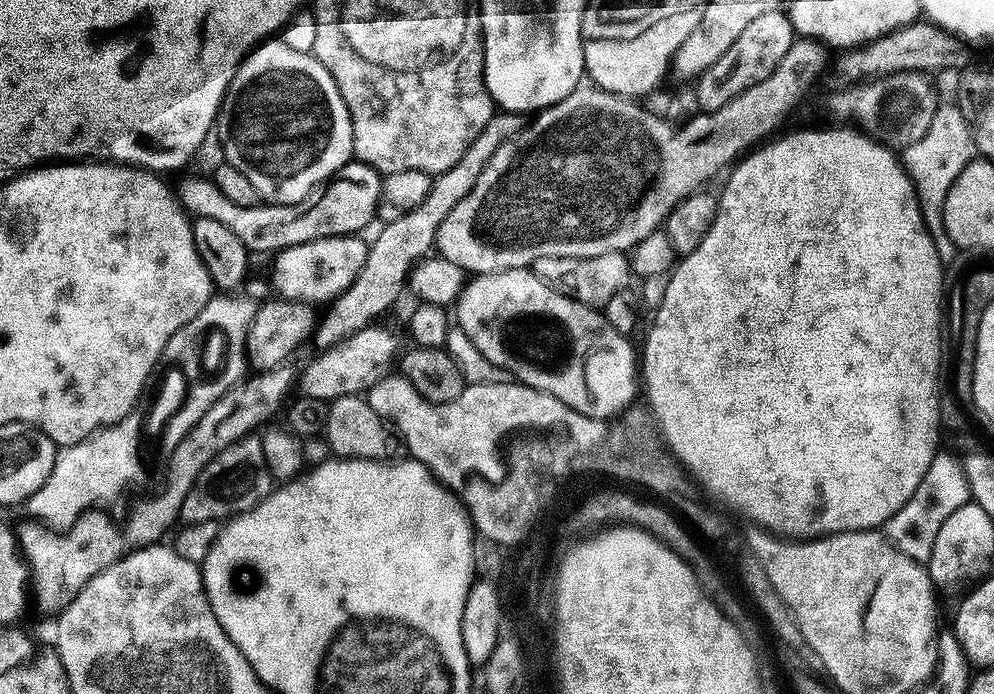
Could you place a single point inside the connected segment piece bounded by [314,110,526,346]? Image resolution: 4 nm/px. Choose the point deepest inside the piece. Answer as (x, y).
(402, 242)

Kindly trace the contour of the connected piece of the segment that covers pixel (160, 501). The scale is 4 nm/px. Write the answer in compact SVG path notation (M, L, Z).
M288 366L278 368L269 368L268 371L259 374L249 375L240 383L234 385L228 392L222 394L220 398L211 406L206 414L202 415L192 429L182 438L176 448L171 449L168 460L168 473L164 476L165 488L157 496L152 496L149 500L140 500L128 512L128 517L124 520L124 525L119 528L110 517L104 512L98 510L85 510L66 530L57 530L49 527L43 522L32 522L34 524L24 524L18 528L18 548L22 553L22 560L27 565L27 571L30 573L30 592L36 595L36 604L44 612L53 612L59 614L63 612L65 606L73 600L77 594L82 591L102 570L109 568L111 564L116 564L123 556L129 552L135 552L137 548L146 548L165 539L164 535L168 531L173 531L172 523L180 520L180 511L182 502L186 502L186 494L190 494L192 488L196 485L198 474L209 464L226 446L238 442L246 435L257 431L256 424L264 426L269 423L268 420L280 408L280 403L284 400L284 394L288 386L294 382L294 372L288 369Z

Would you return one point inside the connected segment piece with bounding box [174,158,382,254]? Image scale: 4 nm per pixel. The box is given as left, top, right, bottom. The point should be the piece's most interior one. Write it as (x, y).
(343, 205)

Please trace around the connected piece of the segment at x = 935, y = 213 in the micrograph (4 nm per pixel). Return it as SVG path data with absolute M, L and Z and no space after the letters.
M937 103L934 122L930 122L930 130L926 130L926 134L922 134L918 142L914 142L902 152L904 170L912 180L912 190L920 204L924 225L934 242L934 250L938 250L938 258L942 262L949 262L948 260L958 255L956 244L950 242L950 234L946 234L944 229L942 210L946 202L946 194L950 186L954 186L954 178L958 178L958 174L962 174L967 164L978 156L972 128L966 122L959 103L951 103Z

